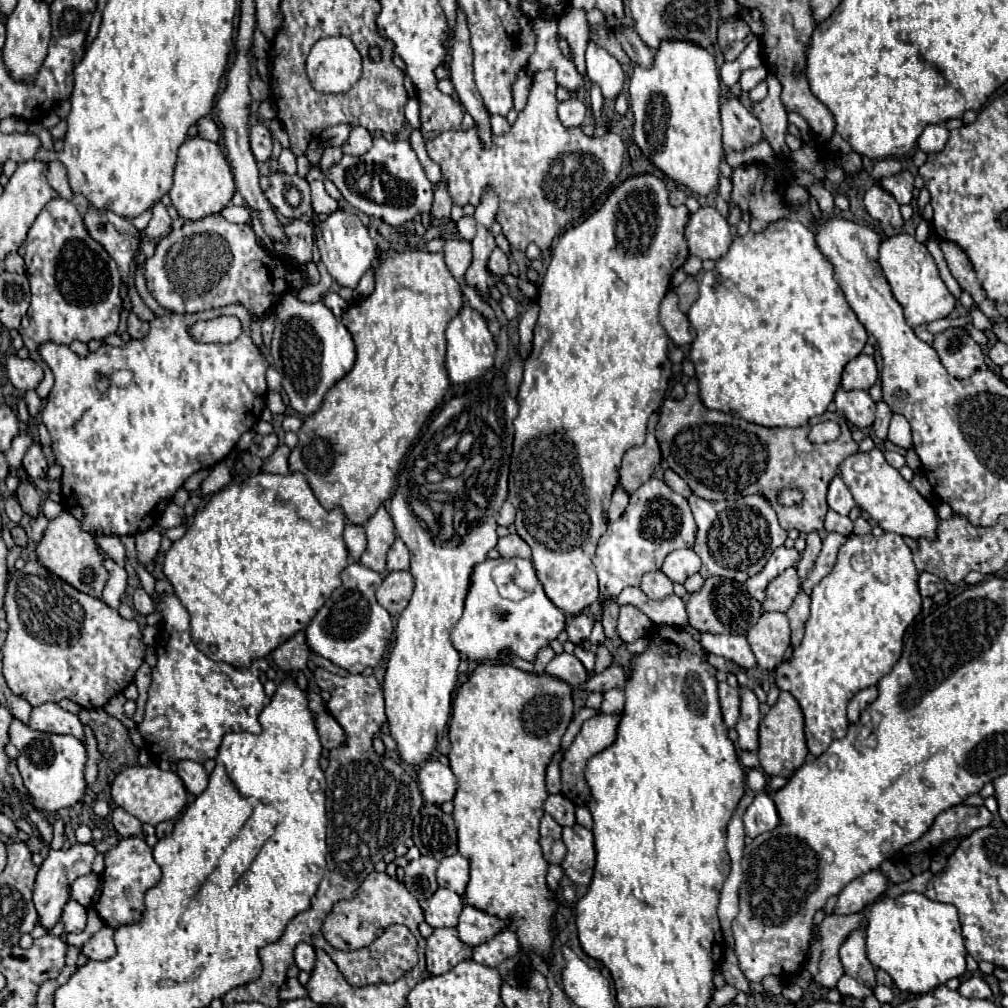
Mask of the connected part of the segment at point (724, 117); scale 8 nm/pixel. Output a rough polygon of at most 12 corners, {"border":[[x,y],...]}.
{"border":[[735,96],[721,106],[725,152],[763,140],[761,122]]}

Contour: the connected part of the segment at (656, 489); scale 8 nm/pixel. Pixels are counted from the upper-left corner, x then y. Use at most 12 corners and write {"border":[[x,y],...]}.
{"border":[[651,478],[599,538],[601,598],[693,546],[687,500]]}

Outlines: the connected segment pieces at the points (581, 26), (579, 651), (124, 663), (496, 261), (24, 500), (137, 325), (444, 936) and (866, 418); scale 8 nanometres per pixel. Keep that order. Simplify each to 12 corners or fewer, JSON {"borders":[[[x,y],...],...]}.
{"borders":[[[569,8],[557,36],[567,40],[575,64],[585,74],[589,26],[585,12]],[[575,644],[575,656],[583,662],[587,672],[595,668],[595,652]],[[27,560],[9,576],[3,674],[31,706],[103,708],[139,624]],[[501,248],[489,258],[489,270],[497,276],[509,274],[509,262]],[[25,474],[17,486],[21,508],[37,518],[41,498]],[[133,312],[127,318],[131,338],[143,338],[149,332],[149,322]],[[455,928],[427,938],[427,970],[445,974],[471,958],[473,946]],[[837,390],[837,410],[857,428],[875,420],[865,390]]]}

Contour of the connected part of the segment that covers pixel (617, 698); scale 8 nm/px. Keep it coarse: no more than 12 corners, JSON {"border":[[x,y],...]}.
{"border":[[621,688],[603,692],[601,712],[621,714],[625,706],[625,696]]}

